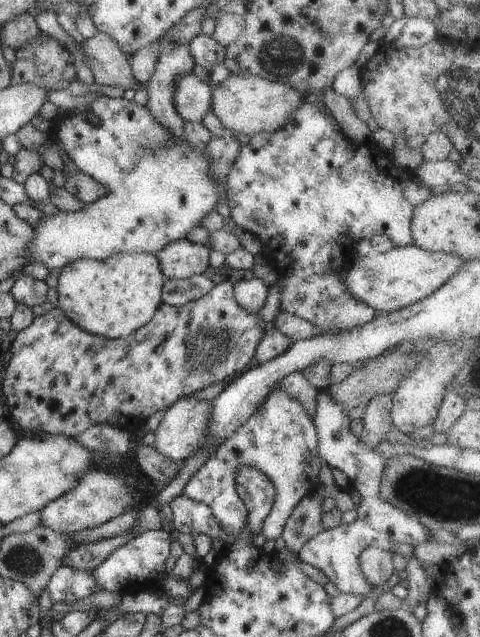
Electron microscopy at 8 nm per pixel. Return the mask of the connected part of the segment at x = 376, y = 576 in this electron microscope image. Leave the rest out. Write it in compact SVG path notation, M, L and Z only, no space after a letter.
M366 546L361 550L357 560L359 560L359 568L365 576L365 582L369 586L381 585L391 576L394 571L391 556L392 553L389 551L383 551L372 546Z

